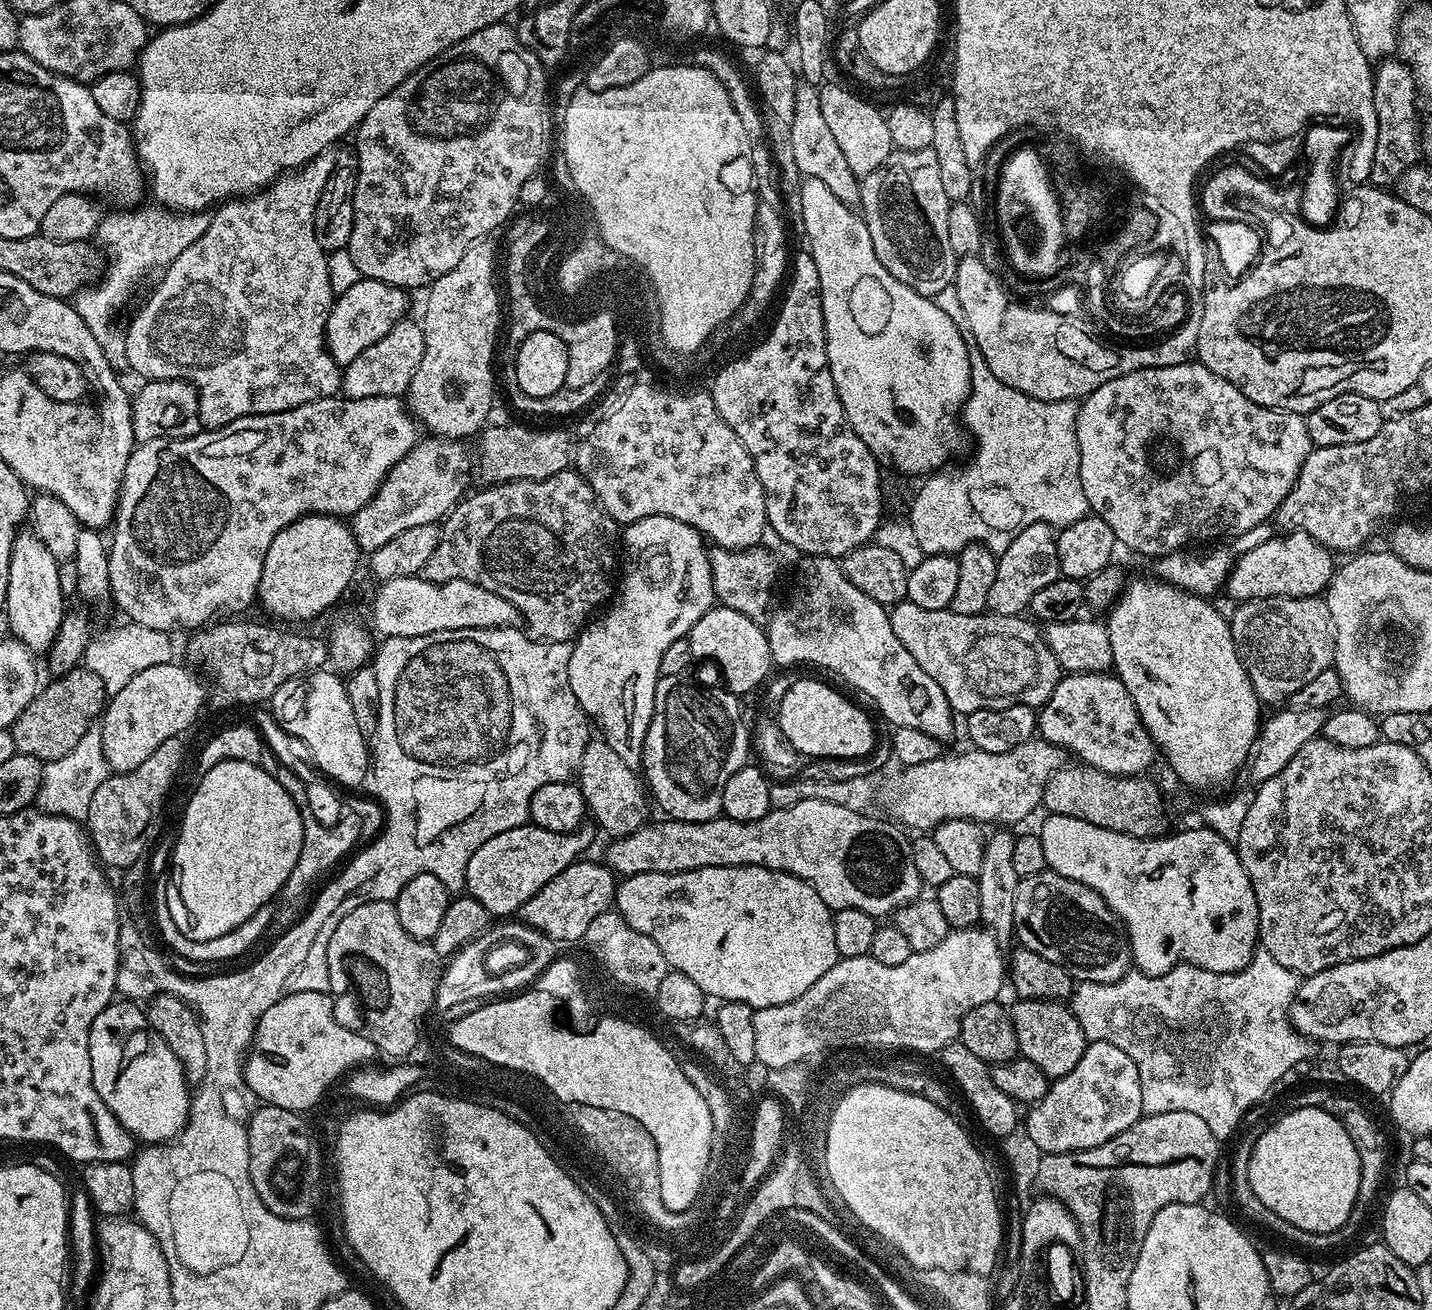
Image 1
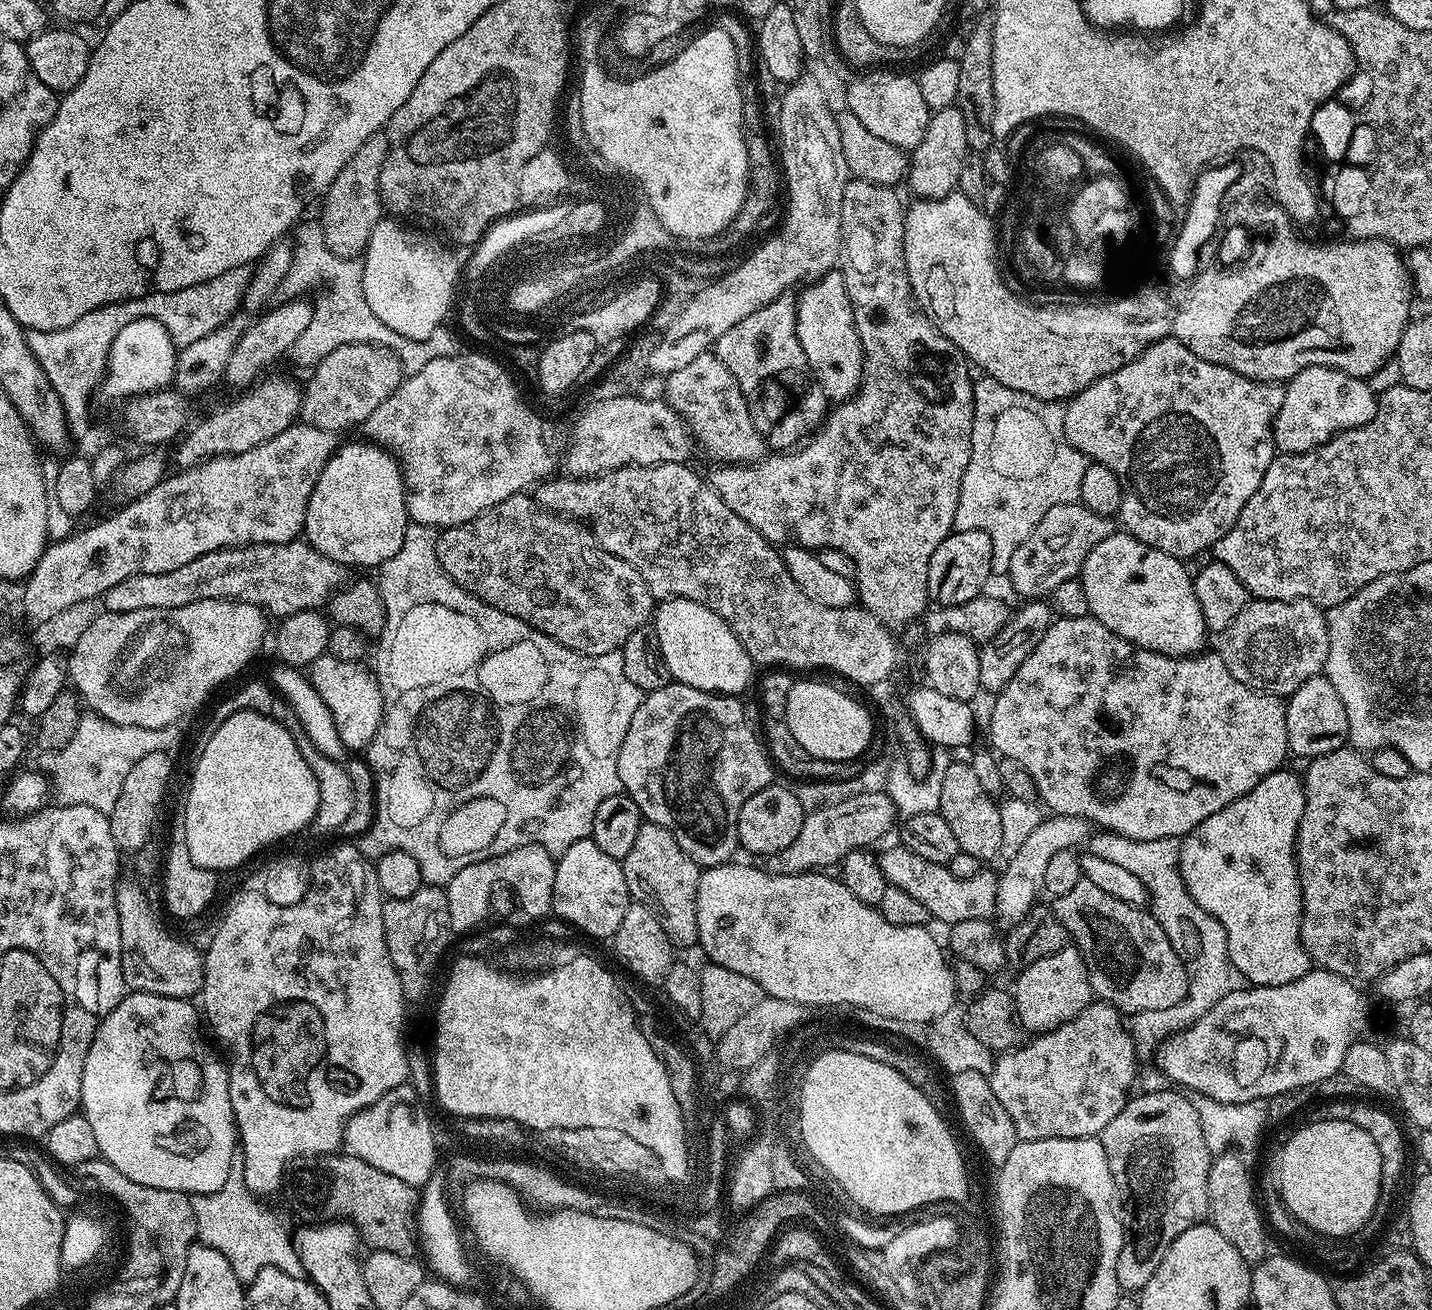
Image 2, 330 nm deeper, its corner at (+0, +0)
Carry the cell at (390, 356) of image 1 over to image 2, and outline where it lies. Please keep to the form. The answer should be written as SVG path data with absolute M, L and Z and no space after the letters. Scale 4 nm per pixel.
M380 344L338 346L338 350L330 350L326 358L318 361L311 372L312 377L309 378L308 385L305 383L302 388L299 419L323 432L337 434L343 434L347 428L352 428L355 424L356 427L363 425L364 420L370 418L370 414L374 414L374 410L378 410L378 406L382 406L382 402L386 402L390 394L394 394L402 379L400 359L390 349L383 348Z

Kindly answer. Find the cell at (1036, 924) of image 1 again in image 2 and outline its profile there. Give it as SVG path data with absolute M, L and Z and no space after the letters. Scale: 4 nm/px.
M1083 878L1078 886L1073 886L1066 894L1055 897L1054 911L1062 926L1066 926L1071 943L1082 954L1088 967L1092 991L1103 1003L1113 1004L1121 1013L1131 1014L1146 1010L1170 1010L1186 998L1188 975L1184 969L1184 961L1174 950L1168 930L1162 927L1151 911L1114 898Z

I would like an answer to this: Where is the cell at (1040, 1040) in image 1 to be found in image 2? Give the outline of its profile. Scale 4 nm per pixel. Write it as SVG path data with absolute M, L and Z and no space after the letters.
M1075 946L1058 950L1058 954L1050 954L1050 958L1038 958L1030 966L1019 969L1020 977L1014 987L1016 1001L1016 1017L1020 1020L1021 1029L1029 1033L1049 1032L1082 1014L1086 1006L1093 1003L1094 993L1090 986L1088 967L1082 954Z

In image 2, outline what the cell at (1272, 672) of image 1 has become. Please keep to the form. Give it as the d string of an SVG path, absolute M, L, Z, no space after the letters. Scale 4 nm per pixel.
M1249 599L1217 640L1214 650L1238 682L1281 698L1292 696L1306 678L1323 673L1330 646L1325 609L1309 600Z

